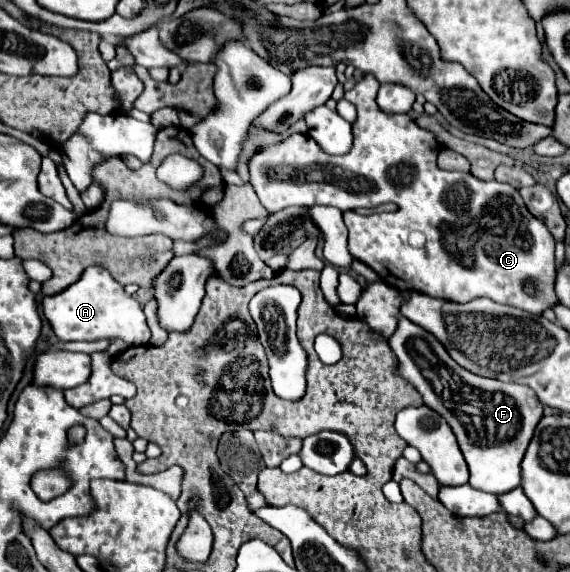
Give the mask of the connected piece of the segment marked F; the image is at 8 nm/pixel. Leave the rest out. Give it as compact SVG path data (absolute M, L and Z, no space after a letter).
M400 317L398 331L388 345L400 361L400 375L418 389L424 405L450 423L458 447L470 467L470 485L496 495L516 489L520 485L520 461L544 409L536 393L524 385L486 379L466 371L450 359L434 335L406 317Z

